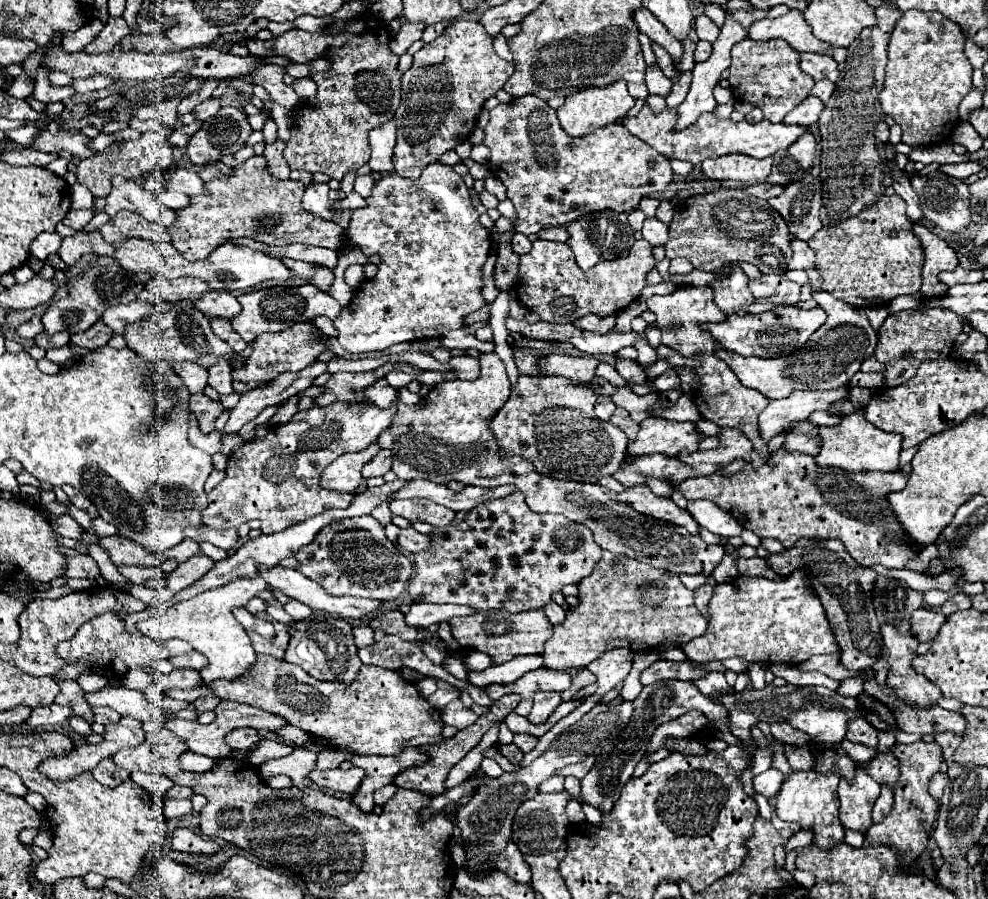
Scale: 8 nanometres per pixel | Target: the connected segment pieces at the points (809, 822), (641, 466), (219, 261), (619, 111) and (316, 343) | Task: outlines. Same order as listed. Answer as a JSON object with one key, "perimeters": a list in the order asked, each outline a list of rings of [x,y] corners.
{"perimeters":[[[[792,770],[784,780],[776,796],[776,812],[782,820],[798,822],[802,828],[814,830],[814,844],[822,850],[828,850],[844,840],[844,828],[838,820],[838,788],[840,776],[836,772],[818,774],[816,770]]],[[[654,454],[654,456],[638,456],[638,458],[632,456],[630,464],[622,464],[618,472],[612,474],[612,478],[616,478],[620,484],[628,488],[636,484],[646,484],[648,476],[670,480],[674,486],[678,486],[682,480],[692,476],[692,468],[668,456]]],[[[158,242],[160,254],[166,260],[164,270],[160,270],[160,274],[168,280],[174,278],[184,278],[184,276],[192,276],[192,278],[200,278],[204,280],[212,290],[228,290],[228,292],[236,292],[236,290],[246,290],[252,288],[264,280],[290,280],[294,278],[294,274],[282,264],[282,260],[264,256],[262,252],[256,252],[252,248],[246,246],[236,246],[232,242],[226,242],[224,246],[216,248],[206,260],[198,260],[198,262],[188,262],[172,244],[166,242]]],[[[616,80],[610,86],[604,88],[586,88],[578,94],[572,94],[566,98],[566,102],[556,110],[560,126],[570,134],[570,136],[584,136],[596,128],[602,128],[606,124],[618,122],[622,116],[628,114],[628,110],[634,106],[634,98],[626,90],[624,80]]],[[[300,322],[300,324],[292,324],[288,330],[282,330],[282,332],[258,336],[258,340],[250,342],[250,348],[252,348],[252,354],[246,358],[246,364],[242,364],[242,368],[232,370],[232,380],[234,380],[232,386],[236,394],[244,394],[248,390],[266,386],[282,372],[298,372],[314,364],[318,354],[322,354],[328,348],[328,344],[316,338],[316,328],[312,322],[308,324]]]]}

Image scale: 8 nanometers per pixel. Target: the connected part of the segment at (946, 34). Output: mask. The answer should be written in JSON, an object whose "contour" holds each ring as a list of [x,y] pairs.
{"contour":[[[906,10],[902,18],[896,22],[890,42],[888,42],[888,66],[886,66],[886,82],[880,92],[882,112],[892,116],[894,122],[902,128],[902,142],[916,148],[926,144],[948,142],[954,126],[958,124],[958,106],[962,98],[972,88],[972,64],[964,54],[964,36],[958,24],[950,22],[940,12],[922,12],[922,10]]]}

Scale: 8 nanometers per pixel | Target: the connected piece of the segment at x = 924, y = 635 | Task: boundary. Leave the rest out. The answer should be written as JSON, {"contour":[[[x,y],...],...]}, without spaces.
{"contour":[[[920,608],[910,618],[910,632],[912,632],[912,636],[916,636],[916,640],[930,642],[938,634],[938,630],[944,624],[944,620],[946,620],[944,614]]]}

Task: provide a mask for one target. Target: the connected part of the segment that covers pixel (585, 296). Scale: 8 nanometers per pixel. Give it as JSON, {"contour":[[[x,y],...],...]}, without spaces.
{"contour":[[[636,240],[626,258],[600,262],[590,270],[580,270],[572,250],[562,242],[532,242],[532,250],[520,256],[520,274],[516,294],[522,304],[536,312],[542,320],[554,324],[572,324],[586,314],[612,314],[624,310],[632,300],[640,298],[646,286],[646,274],[656,268],[652,246],[646,240]]]}

